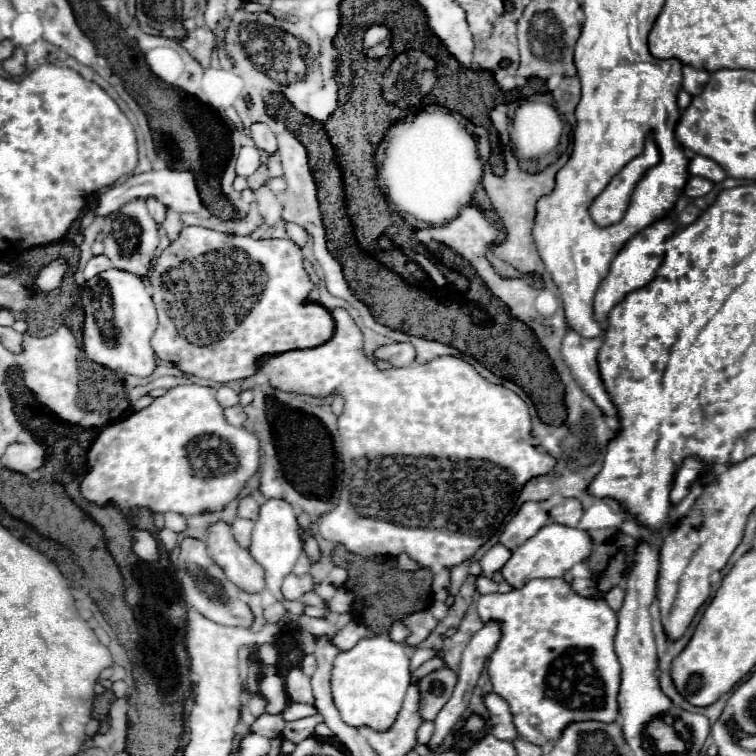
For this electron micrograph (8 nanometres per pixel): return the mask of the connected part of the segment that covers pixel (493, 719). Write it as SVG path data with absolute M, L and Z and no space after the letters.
M490 693L486 697L486 707L488 707L488 719L490 719L490 733L498 739L506 739L506 741L514 741L518 737L516 727L512 725L512 713L508 709L508 703L504 701L504 697Z

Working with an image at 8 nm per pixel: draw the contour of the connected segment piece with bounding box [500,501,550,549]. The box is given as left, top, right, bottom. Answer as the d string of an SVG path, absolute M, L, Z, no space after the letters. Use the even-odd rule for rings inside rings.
M524 503L520 511L508 521L504 533L500 535L500 541L504 547L516 549L516 545L522 545L530 537L534 537L548 521L548 511L542 509L540 503Z

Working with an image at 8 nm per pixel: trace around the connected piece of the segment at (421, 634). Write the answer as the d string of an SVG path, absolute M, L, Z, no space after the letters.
M418 611L418 613L412 613L412 615L404 617L402 623L406 627L410 627L410 631L412 631L412 635L406 639L406 643L416 645L416 643L426 639L426 635L436 627L438 621L430 615L430 611Z

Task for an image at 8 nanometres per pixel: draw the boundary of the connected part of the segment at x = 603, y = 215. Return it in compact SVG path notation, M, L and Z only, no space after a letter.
M648 135L644 153L632 159L616 177L612 177L606 189L592 201L590 217L594 219L594 223L600 227L618 223L630 205L636 183L640 181L640 177L644 177L648 169L652 169L658 163L660 163L660 151L654 143L654 137Z

